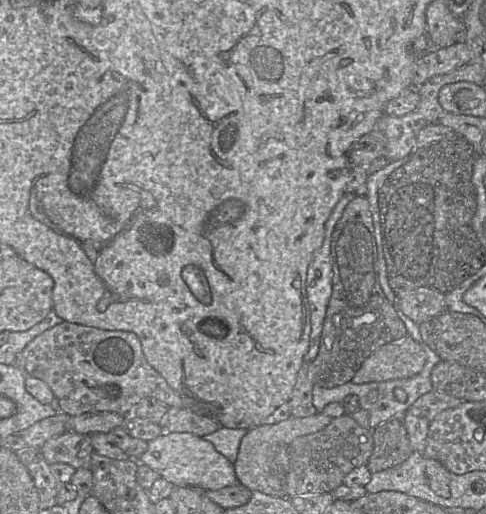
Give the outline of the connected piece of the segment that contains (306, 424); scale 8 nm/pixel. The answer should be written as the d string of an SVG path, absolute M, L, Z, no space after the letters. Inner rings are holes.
M317 413L311 417L290 417L279 423L264 424L249 429L240 442L234 463L237 481L251 491L286 498L285 479L289 471L288 447L296 438L322 430L332 419L334 418Z

